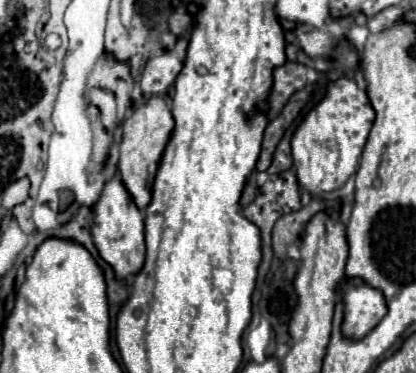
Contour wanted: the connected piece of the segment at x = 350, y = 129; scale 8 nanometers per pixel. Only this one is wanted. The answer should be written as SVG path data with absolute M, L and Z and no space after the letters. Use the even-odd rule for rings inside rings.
M341 77L337 81L329 81L325 97L303 117L291 137L293 163L297 167L301 189L321 195L323 191L343 187L345 181L357 171L373 117L375 113L369 105L369 97L365 89L359 87L357 79Z

